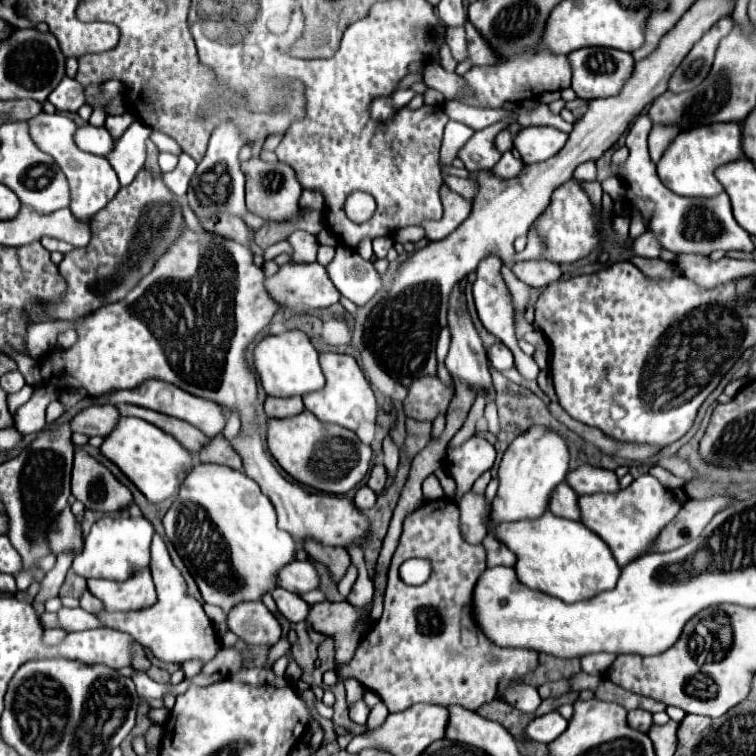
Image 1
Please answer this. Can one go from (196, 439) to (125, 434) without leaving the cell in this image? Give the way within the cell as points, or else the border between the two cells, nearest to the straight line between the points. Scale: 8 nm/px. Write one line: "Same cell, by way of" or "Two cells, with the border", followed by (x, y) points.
Two cells, with the border (121, 416), (137, 417), (152, 423), (152, 425), (156, 425), (156, 427), (159, 427), (167, 434), (173, 435), (174, 439), (177, 439), (195, 456)

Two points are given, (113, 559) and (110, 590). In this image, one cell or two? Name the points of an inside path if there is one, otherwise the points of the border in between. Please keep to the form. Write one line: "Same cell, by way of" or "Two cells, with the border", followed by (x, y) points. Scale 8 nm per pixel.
Two cells, with the border (87, 580), (89, 578), (102, 578), (122, 582), (132, 577), (132, 575), (140, 571), (141, 568), (149, 567)

